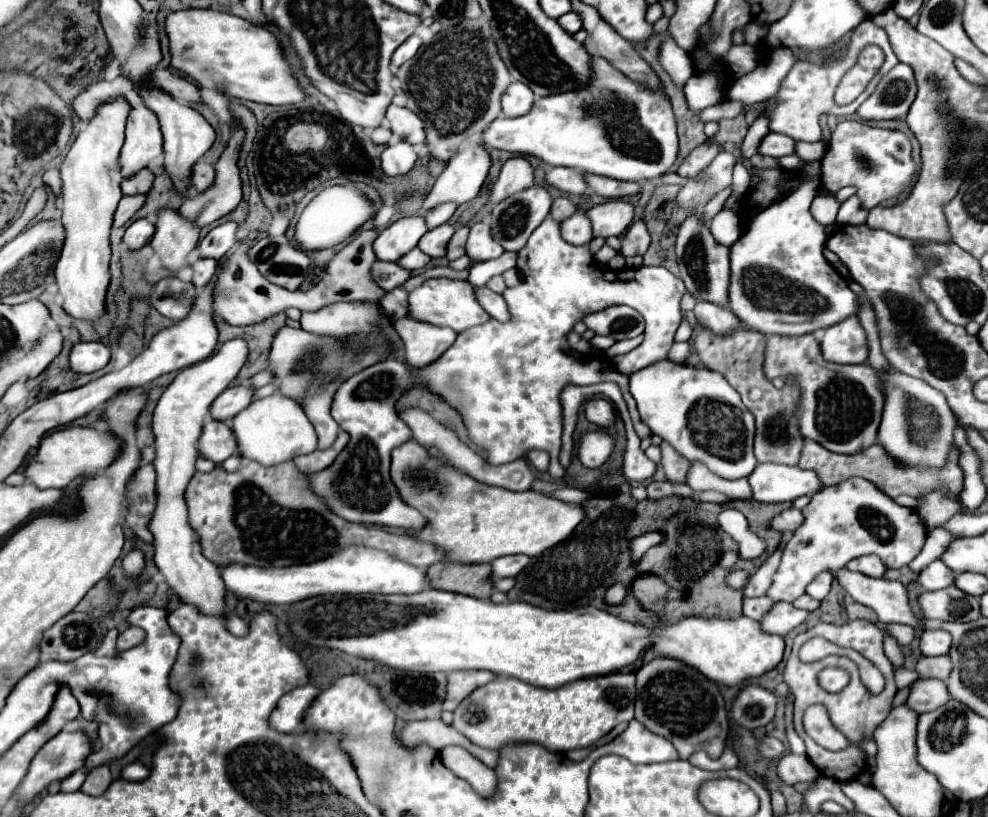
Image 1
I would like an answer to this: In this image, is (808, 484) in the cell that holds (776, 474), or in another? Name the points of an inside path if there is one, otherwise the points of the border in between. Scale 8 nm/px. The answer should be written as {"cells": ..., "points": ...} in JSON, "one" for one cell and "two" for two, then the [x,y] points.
{"cells":"one","points":[[790,485]]}

